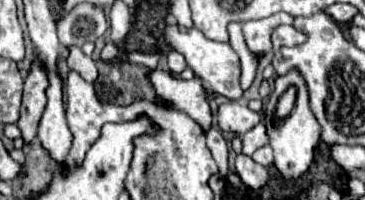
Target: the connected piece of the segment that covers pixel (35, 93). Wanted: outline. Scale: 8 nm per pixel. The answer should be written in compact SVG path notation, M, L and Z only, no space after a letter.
M36 61L32 65L30 75L24 81L24 97L22 97L22 109L20 109L20 121L18 129L22 131L24 143L30 143L36 139L36 129L42 117L42 111L46 107L46 85L48 77L42 69L42 63Z

